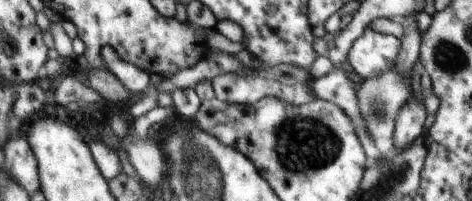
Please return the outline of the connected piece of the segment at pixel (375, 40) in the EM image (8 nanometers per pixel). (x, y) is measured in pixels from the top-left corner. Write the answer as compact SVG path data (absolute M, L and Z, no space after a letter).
M371 25L354 40L347 54L347 61L356 74L370 78L395 66L400 49L399 38L374 32L374 25Z

